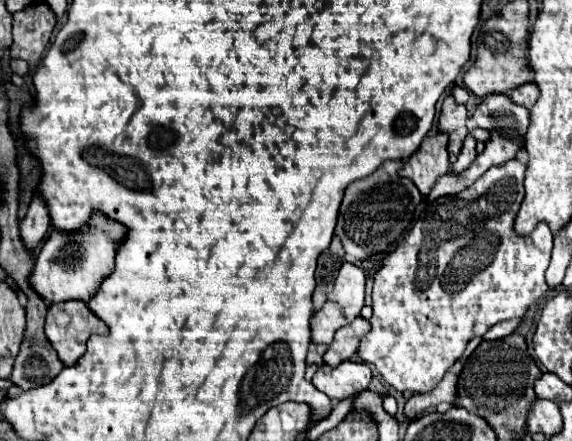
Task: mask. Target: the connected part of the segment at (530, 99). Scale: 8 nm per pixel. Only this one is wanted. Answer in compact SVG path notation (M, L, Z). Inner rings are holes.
M527 83L527 85L523 85L523 87L517 87L509 97L515 99L515 103L531 109L531 107L537 103L539 93L541 93L541 91L539 91L539 87L537 87L535 83Z

